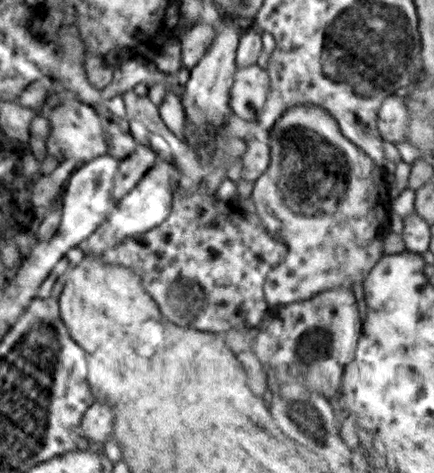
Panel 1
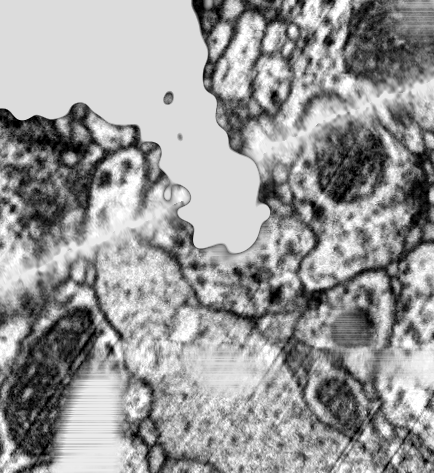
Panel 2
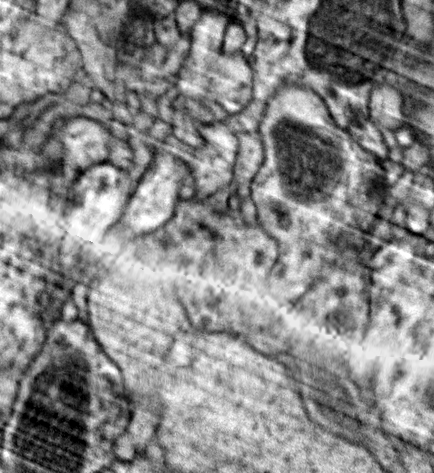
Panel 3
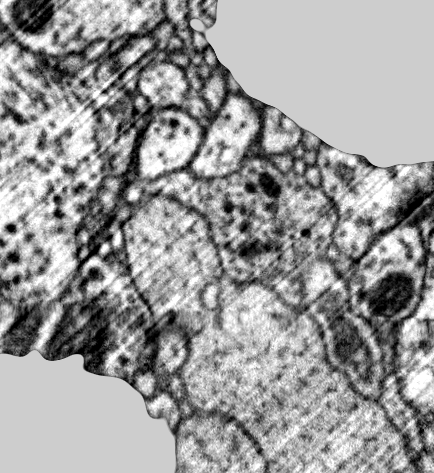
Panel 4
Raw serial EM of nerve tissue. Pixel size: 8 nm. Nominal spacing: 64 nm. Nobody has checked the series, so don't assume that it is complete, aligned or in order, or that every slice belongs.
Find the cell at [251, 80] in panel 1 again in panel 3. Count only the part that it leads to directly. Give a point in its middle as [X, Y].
[229, 77]

